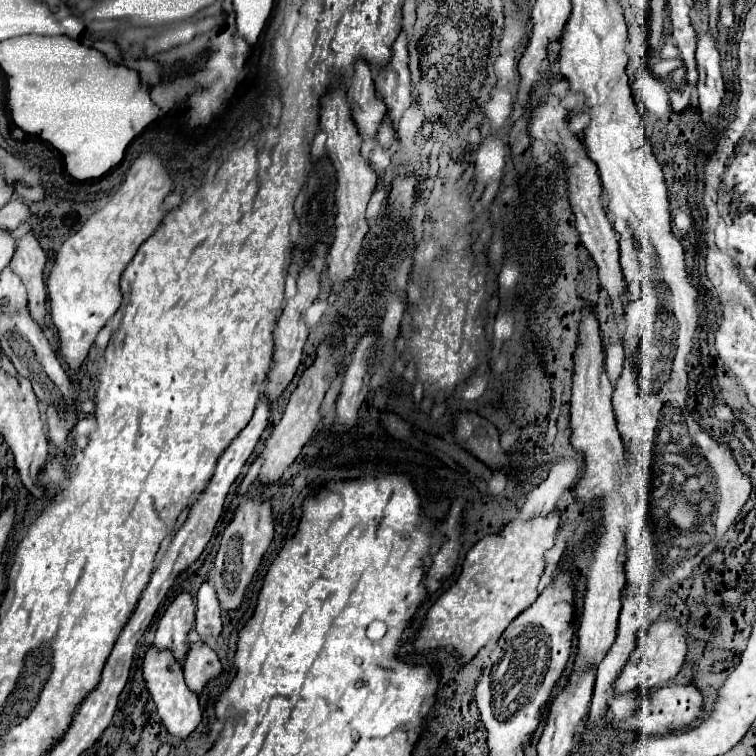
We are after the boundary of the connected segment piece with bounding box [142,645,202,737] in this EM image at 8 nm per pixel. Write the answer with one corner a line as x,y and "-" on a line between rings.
152,645
146,653
146,657
144,657
142,671
144,671
144,679
146,679
146,685
148,685
150,697
156,705
156,711
158,711
162,723
166,725
166,729
176,737
190,735
198,727
198,723
202,719
202,711
200,711
200,705
198,705
196,693
190,691
190,687
184,681
182,665
176,661
174,653
168,651
168,649
158,649
156,645

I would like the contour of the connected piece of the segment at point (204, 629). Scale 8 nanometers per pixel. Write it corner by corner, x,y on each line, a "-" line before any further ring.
210,579
202,583
196,599
196,631
202,641
212,643
222,631
222,607

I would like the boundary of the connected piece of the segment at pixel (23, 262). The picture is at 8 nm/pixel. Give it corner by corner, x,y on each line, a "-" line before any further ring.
32,231
22,235
22,239
16,245
16,253
10,261
12,271
22,279
22,283
28,289
30,317
40,327
44,327
44,319
48,313
46,311
46,283
44,283
46,261
48,261
48,257
46,257
44,249
38,245

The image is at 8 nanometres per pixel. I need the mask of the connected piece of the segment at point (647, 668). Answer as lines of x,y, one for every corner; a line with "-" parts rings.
666,619
666,621
654,623
644,635
638,637
638,647
634,655
628,659
626,667
622,669
622,675
618,677
616,693
636,691
636,689
654,689
656,685
662,685
674,679
684,667
686,653
688,653
688,643
686,643
686,635
678,619

